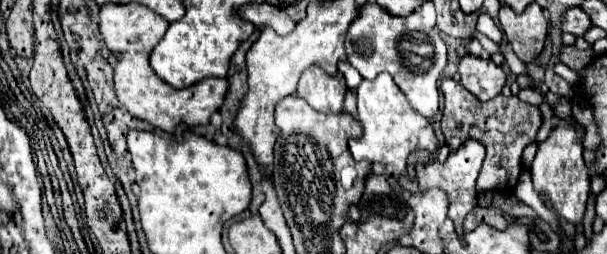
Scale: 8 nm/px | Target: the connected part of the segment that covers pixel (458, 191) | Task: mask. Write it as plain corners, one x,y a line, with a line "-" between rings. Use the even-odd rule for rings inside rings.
468,140
460,150
452,152
444,164
440,162
430,162
428,166
416,166
416,176
418,176
418,188
424,192
428,188
442,188
448,194
450,206
448,206
448,218
456,224
456,232
458,236
462,234
462,222
466,218
466,214
476,206
476,178
480,174
482,168
482,160
484,160
484,146
480,146
480,142
476,140

